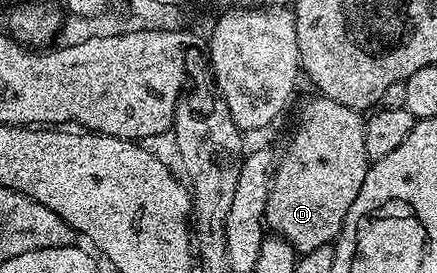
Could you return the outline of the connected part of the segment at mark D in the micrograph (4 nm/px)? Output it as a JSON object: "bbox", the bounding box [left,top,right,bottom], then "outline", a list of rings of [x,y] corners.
{"bbox":[265,94,367,254],"outline":[[[317,94],[314,97],[314,100],[302,106],[297,116],[297,125],[293,128],[293,137],[285,153],[276,161],[265,202],[266,225],[301,254],[336,241],[347,210],[351,210],[351,202],[355,202],[355,194],[363,184],[367,167],[365,120],[362,113],[356,108],[339,106],[339,102],[328,100],[326,96]]]}

